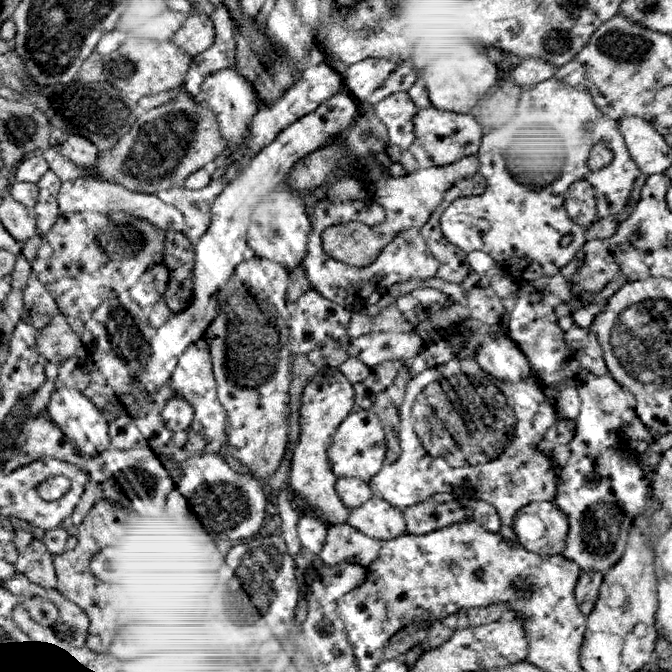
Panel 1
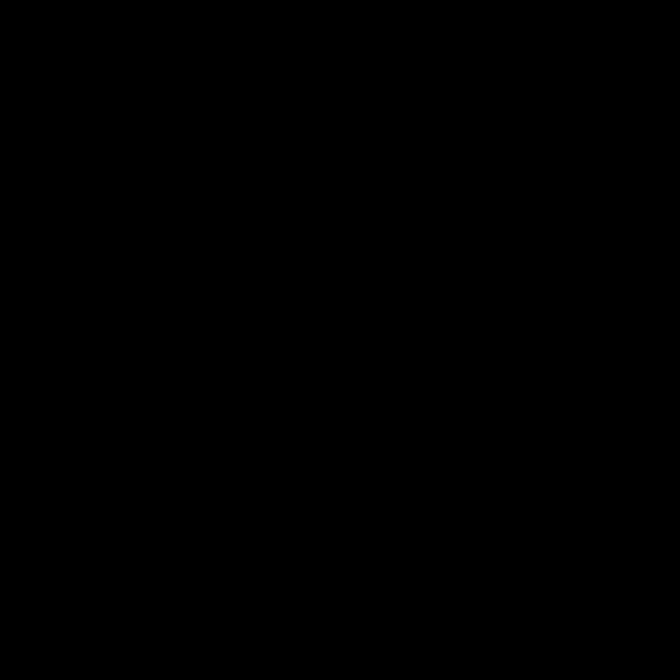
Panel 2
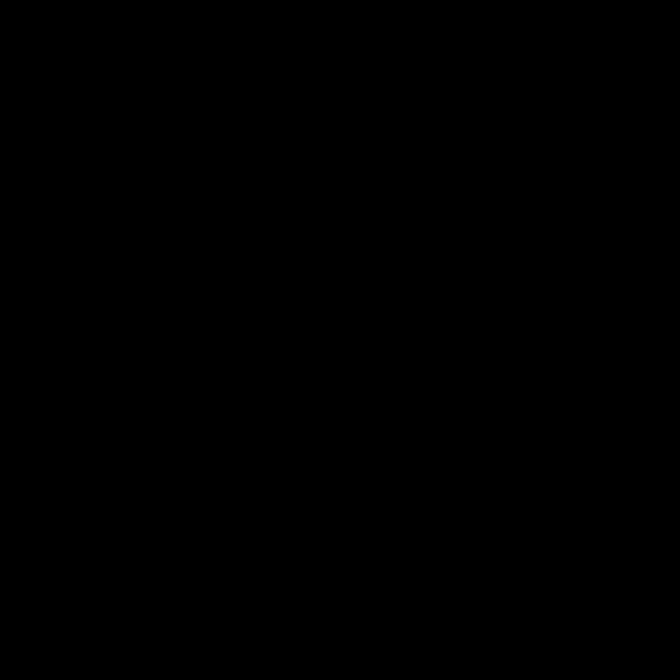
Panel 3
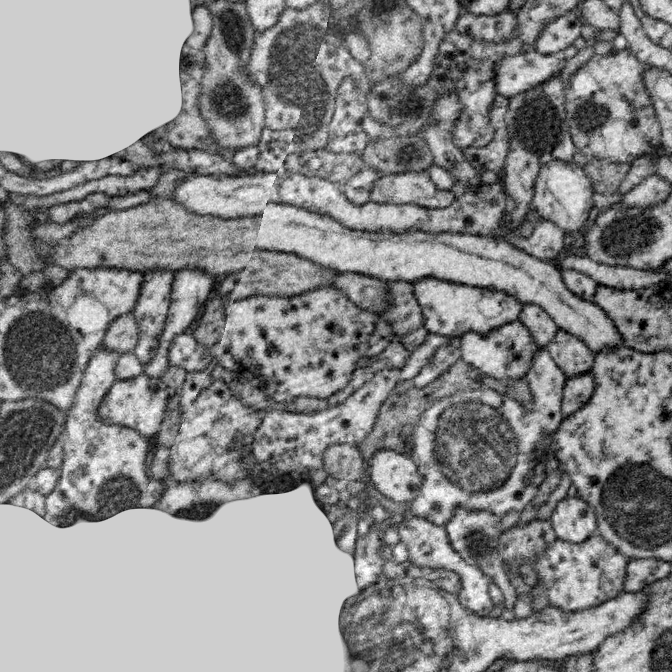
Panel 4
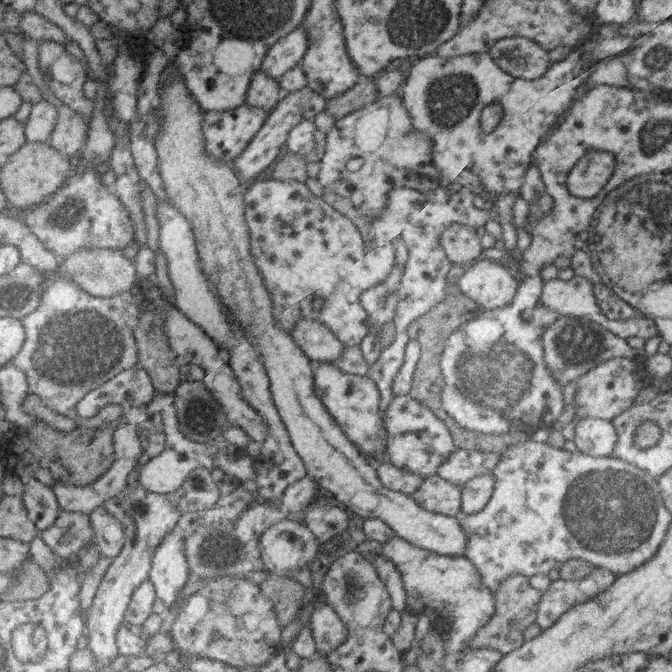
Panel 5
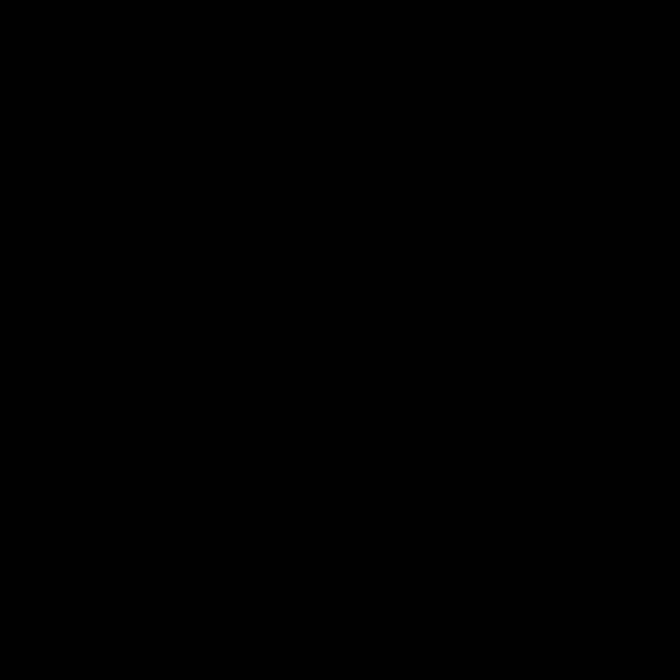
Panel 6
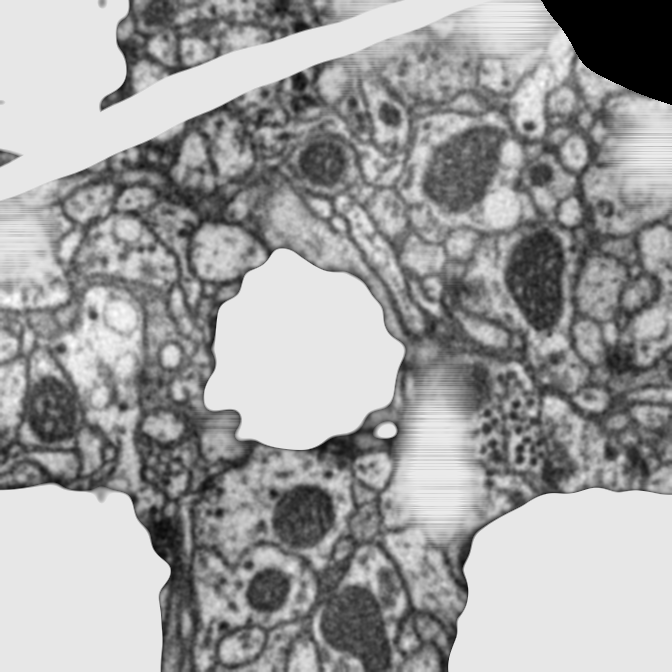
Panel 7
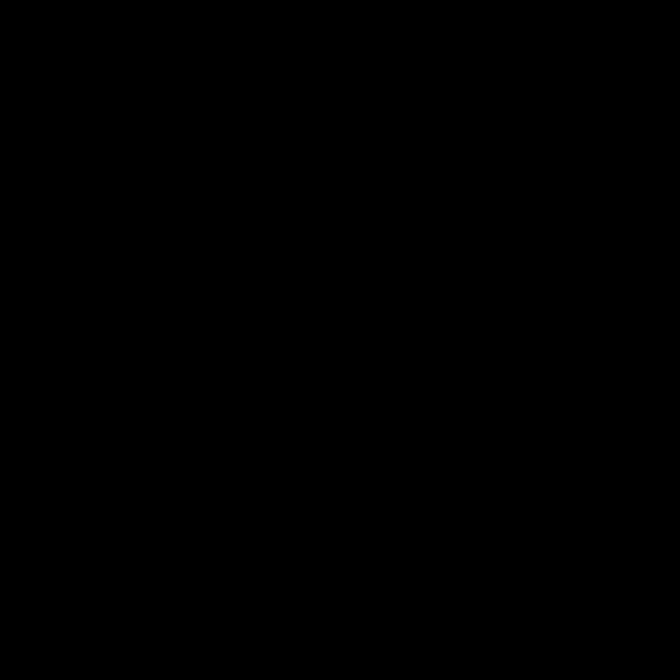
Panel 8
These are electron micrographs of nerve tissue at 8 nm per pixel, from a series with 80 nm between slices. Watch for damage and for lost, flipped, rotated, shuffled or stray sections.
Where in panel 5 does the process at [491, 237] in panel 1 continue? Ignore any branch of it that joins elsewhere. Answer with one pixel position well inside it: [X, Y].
[444, 97]

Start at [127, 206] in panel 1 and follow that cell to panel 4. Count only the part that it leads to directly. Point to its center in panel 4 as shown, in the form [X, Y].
[265, 8]

